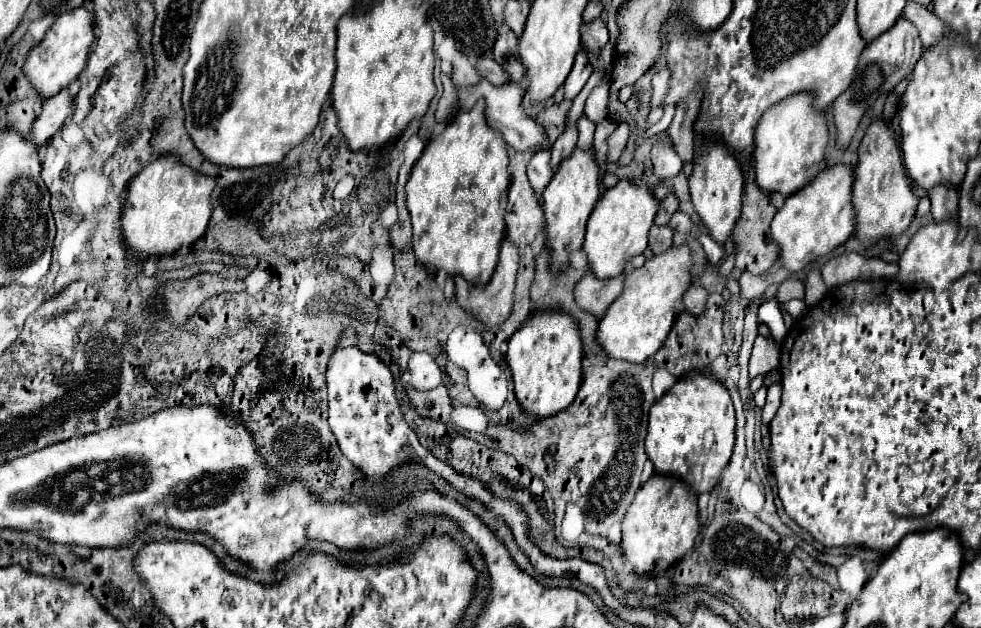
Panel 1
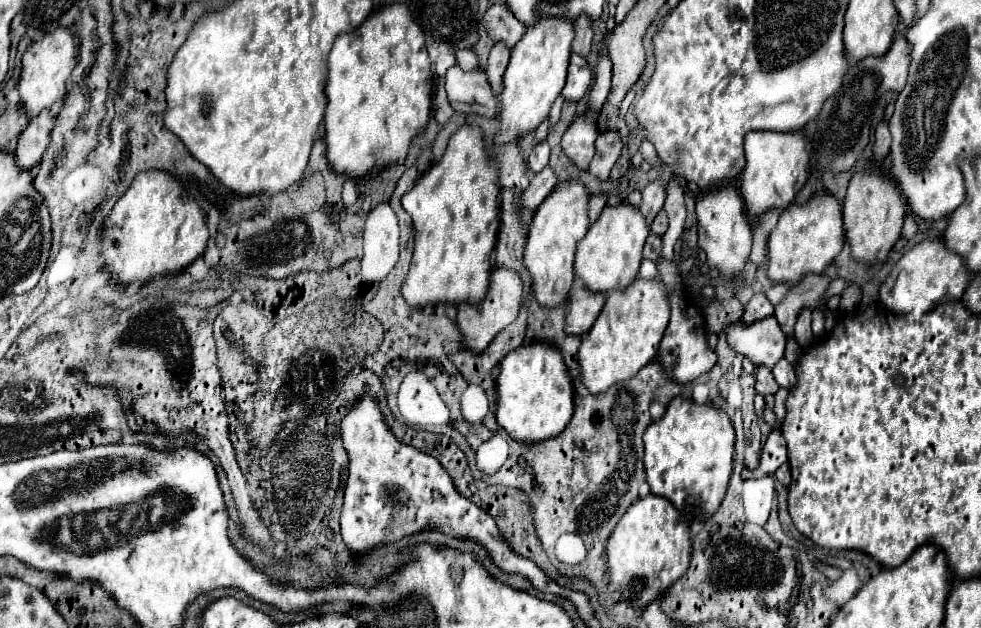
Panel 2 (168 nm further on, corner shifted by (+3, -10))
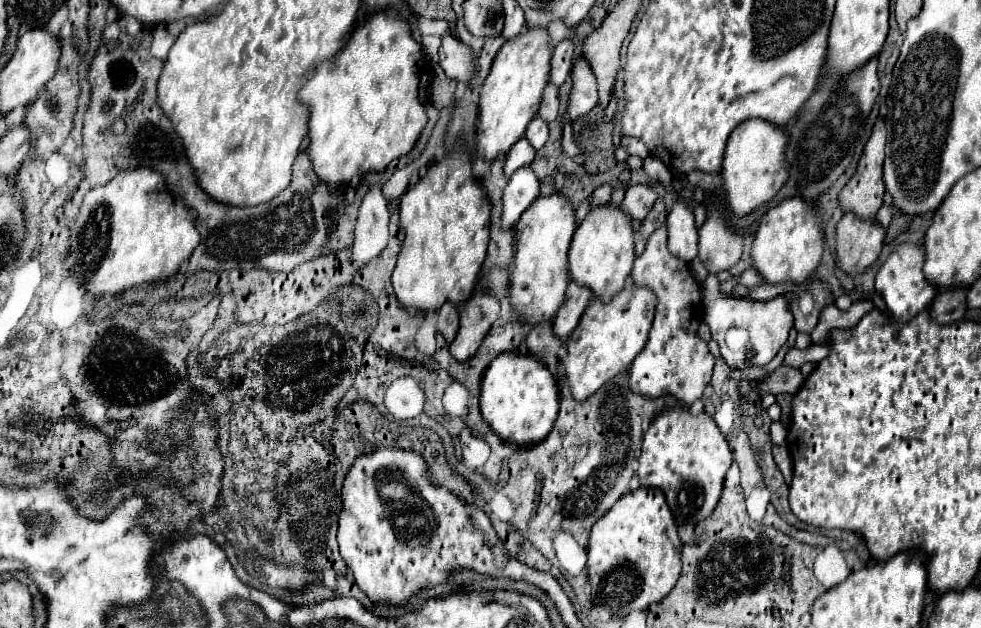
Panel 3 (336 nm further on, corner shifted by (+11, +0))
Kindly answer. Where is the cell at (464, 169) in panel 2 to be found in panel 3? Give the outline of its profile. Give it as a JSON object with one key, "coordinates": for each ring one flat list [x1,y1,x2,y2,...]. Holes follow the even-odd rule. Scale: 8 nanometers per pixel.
{"coordinates":[[458,146,412,186,400,202,404,242,392,274,398,302,404,308,440,310,444,302,466,302,476,286,490,240,490,202,472,176,472,162]]}

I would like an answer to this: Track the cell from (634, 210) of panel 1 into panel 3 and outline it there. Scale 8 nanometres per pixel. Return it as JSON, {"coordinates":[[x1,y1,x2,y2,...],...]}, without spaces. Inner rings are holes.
{"coordinates":[[598,206,588,212,584,222,574,232,568,252,568,268,580,286,590,288,596,298,608,302,624,288,626,278,632,272,634,258,634,230,630,218,620,208]]}

